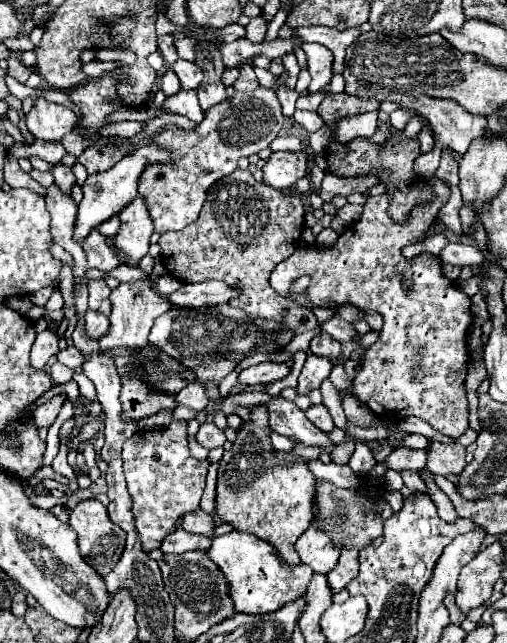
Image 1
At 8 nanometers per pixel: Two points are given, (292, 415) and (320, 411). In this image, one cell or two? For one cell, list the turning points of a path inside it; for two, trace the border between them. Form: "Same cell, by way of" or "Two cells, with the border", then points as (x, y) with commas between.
Two cells, with the border (305, 412), (307, 418), (317, 428), (319, 428), (321, 432), (328, 433)

